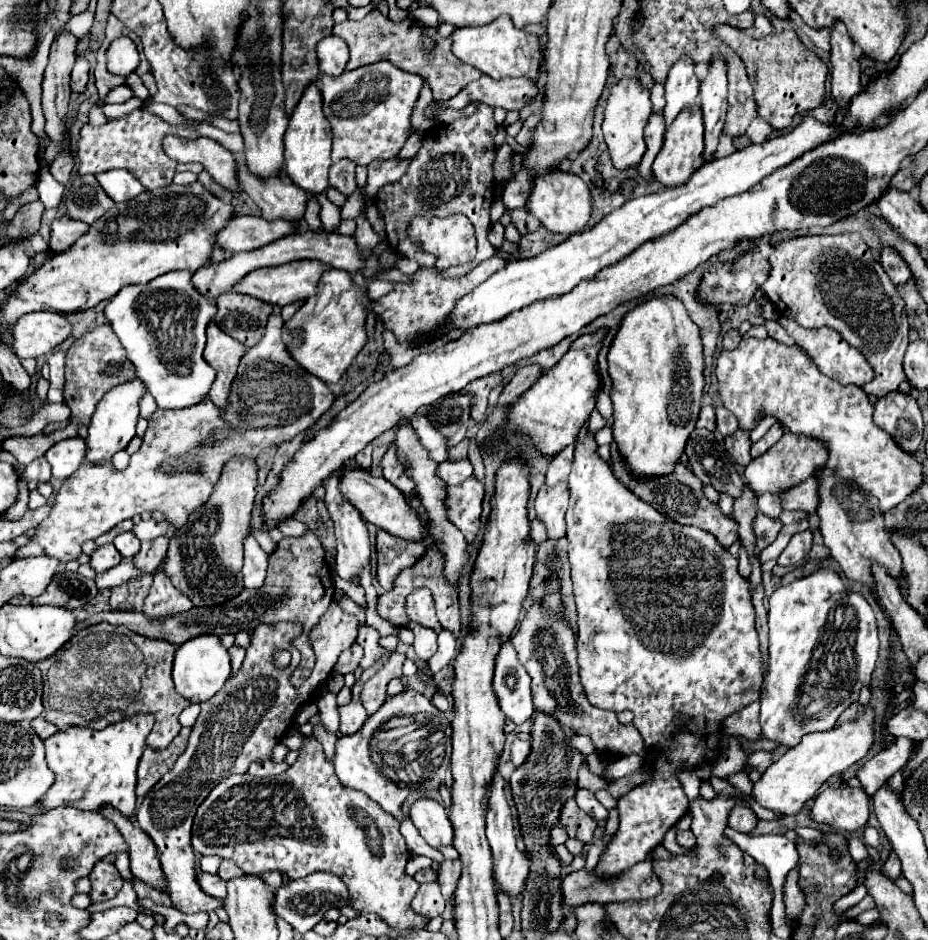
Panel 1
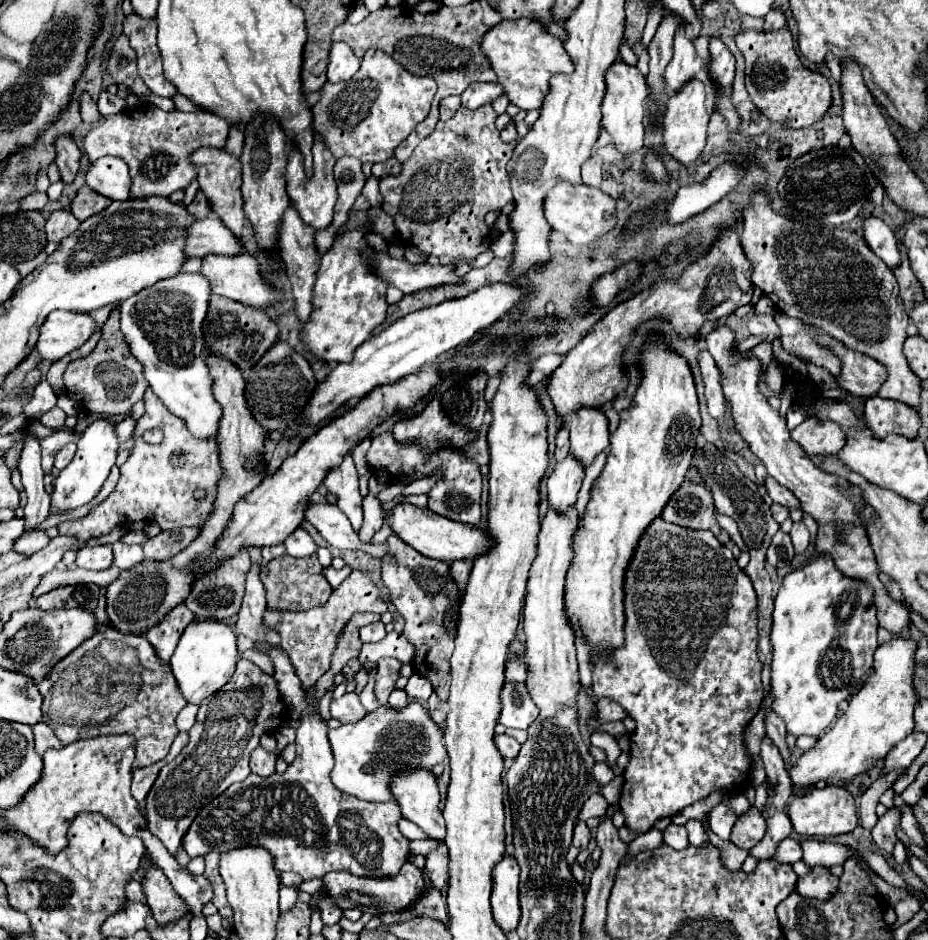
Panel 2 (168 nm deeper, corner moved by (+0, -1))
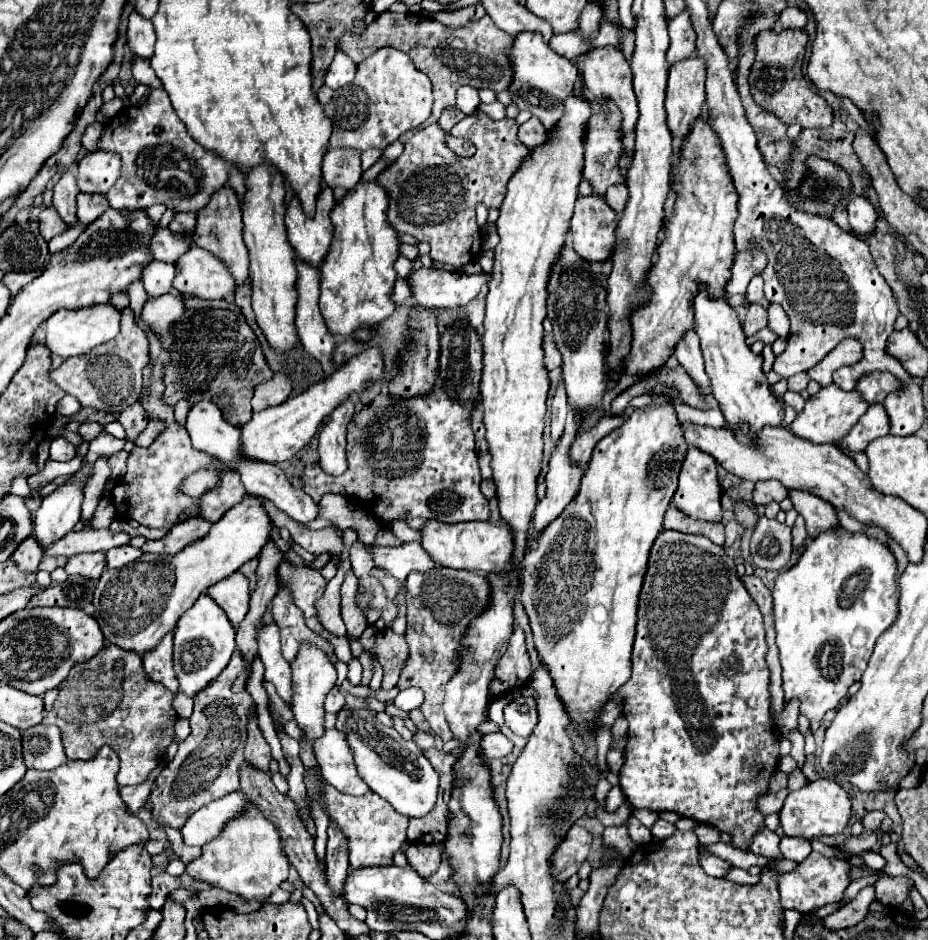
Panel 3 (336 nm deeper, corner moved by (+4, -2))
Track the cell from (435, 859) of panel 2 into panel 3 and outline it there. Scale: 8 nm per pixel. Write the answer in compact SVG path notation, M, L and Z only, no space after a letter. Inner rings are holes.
M412 843L410 849L406 851L408 865L418 871L424 879L428 879L432 873L438 871L440 861L442 861L442 851L444 845L416 845Z

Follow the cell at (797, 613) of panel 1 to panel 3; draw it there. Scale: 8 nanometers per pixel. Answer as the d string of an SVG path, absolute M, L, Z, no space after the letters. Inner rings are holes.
M838 527L812 539L800 561L776 577L772 597L784 699L798 699L800 713L808 717L808 721L822 723L826 711L838 707L838 703L846 697L848 687L862 677L876 639L894 623L898 611L894 575L896 557L884 545L880 545L876 539L868 539L864 533L848 533L846 529Z

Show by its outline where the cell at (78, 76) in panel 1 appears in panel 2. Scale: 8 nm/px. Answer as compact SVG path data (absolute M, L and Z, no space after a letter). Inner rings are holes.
M82 96L82 100L80 100L80 114L82 114L82 120L86 124L92 124L92 122L100 120L100 112L96 108L96 102L90 96Z

